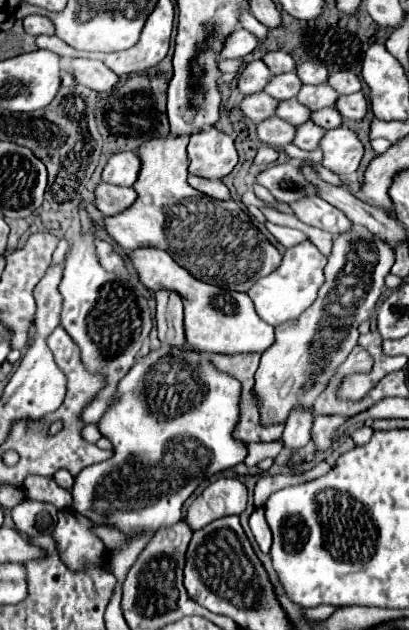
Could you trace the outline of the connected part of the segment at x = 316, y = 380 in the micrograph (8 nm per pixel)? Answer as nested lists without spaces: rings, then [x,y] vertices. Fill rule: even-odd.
[[[353,226],[353,232],[345,232],[333,242],[333,252],[329,256],[329,262],[325,266],[325,284],[319,290],[317,300],[293,322],[285,322],[275,328],[277,340],[273,342],[273,348],[267,348],[261,356],[259,368],[255,372],[255,384],[253,384],[253,396],[257,398],[259,406],[259,422],[263,426],[273,424],[285,424],[289,412],[293,408],[313,408],[317,396],[327,388],[329,380],[337,372],[337,368],[345,362],[349,352],[357,346],[359,338],[359,324],[369,320],[371,310],[377,306],[377,300],[381,296],[385,276],[389,274],[393,266],[393,252],[387,244],[381,244],[381,240],[373,240],[369,232],[361,226]]]

